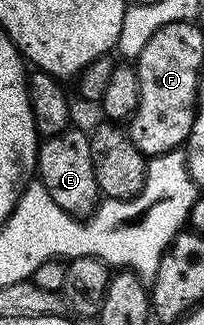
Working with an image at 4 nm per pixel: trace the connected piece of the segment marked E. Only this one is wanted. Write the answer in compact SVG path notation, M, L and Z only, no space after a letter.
M69 128L58 135L47 137L37 147L37 171L39 183L50 194L50 198L62 210L81 218L91 215L99 203L100 195L94 166L90 159L89 133Z

